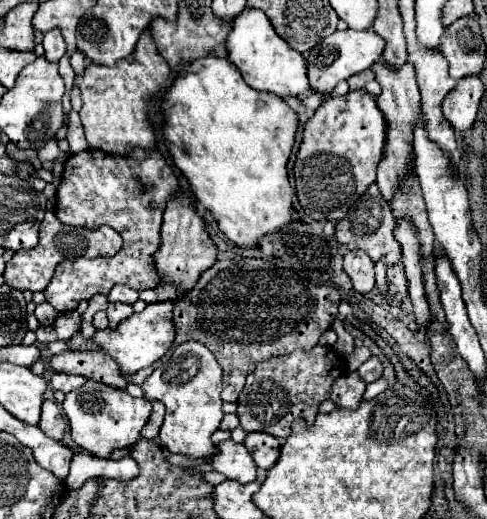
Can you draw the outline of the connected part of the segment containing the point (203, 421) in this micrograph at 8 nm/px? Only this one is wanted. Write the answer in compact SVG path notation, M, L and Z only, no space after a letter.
M180 343L174 349L172 357L156 367L154 373L142 383L142 389L148 399L158 399L166 405L166 417L160 429L160 443L168 451L194 459L214 455L216 445L212 445L210 437L224 417L220 399L222 369L214 355L202 343Z

